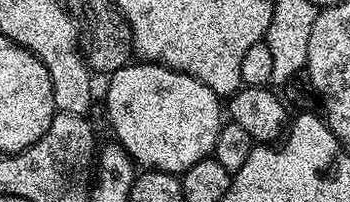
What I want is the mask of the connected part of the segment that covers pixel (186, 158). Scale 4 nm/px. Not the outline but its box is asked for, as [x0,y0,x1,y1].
[107,60,221,176]

